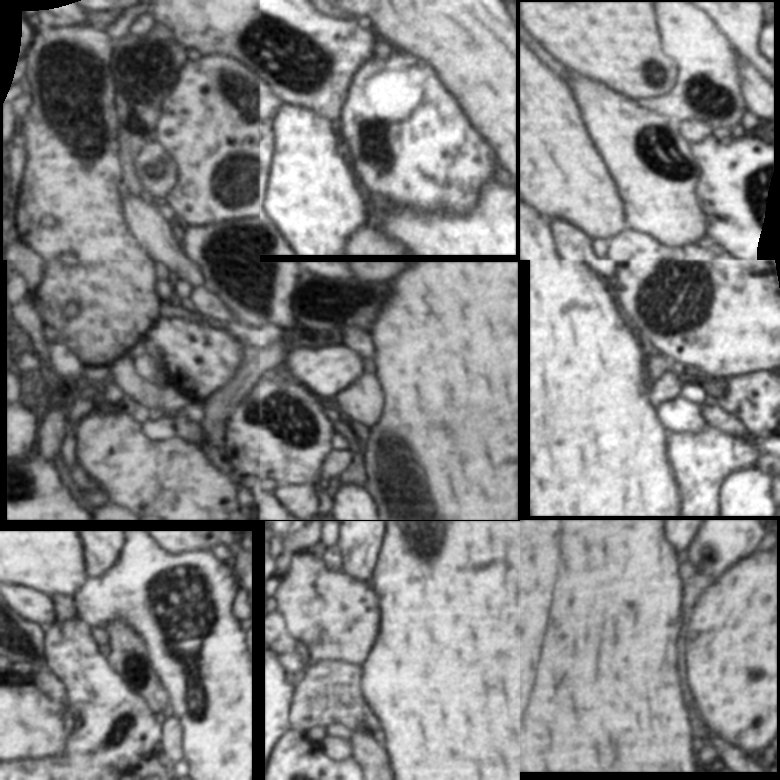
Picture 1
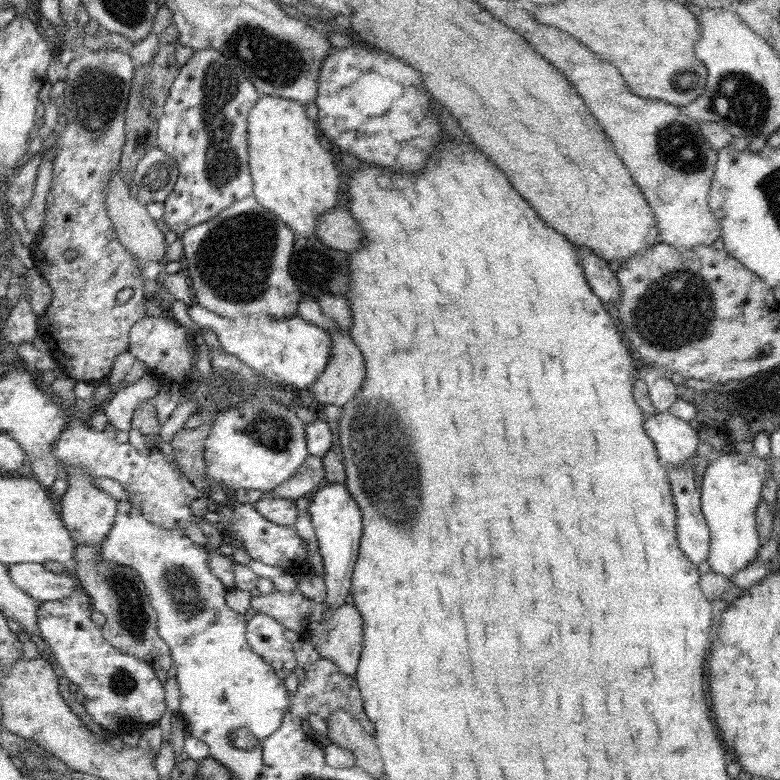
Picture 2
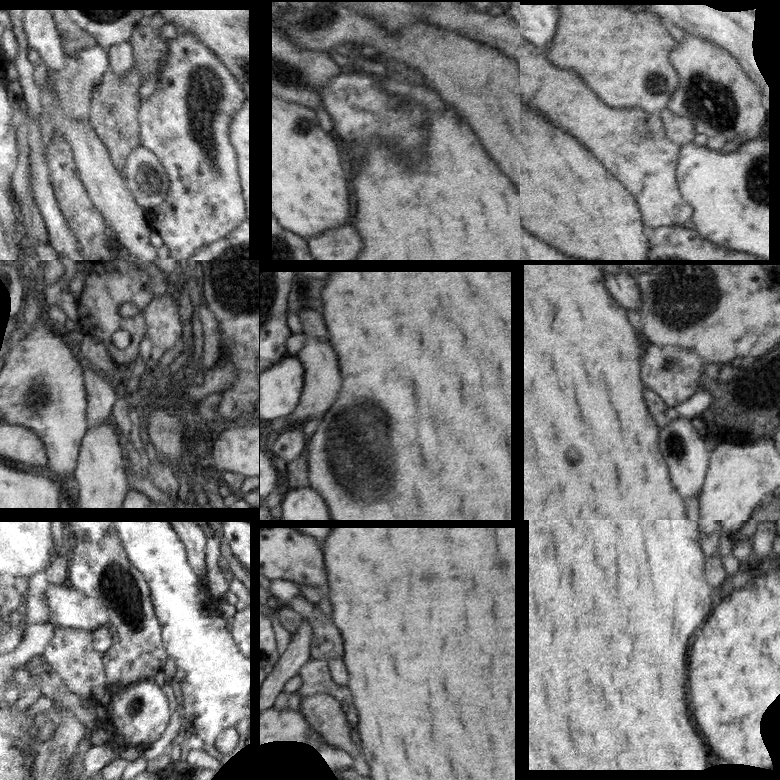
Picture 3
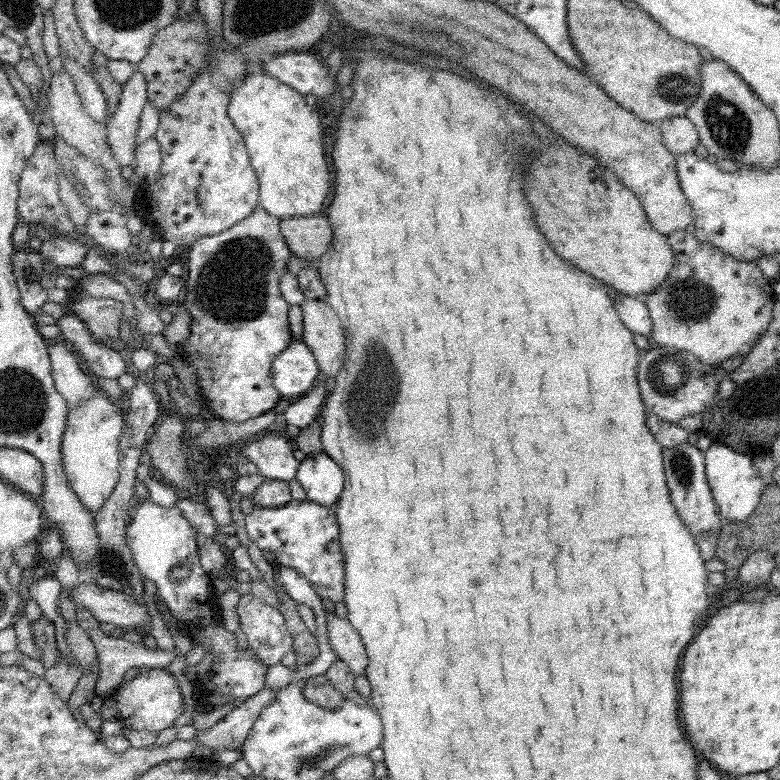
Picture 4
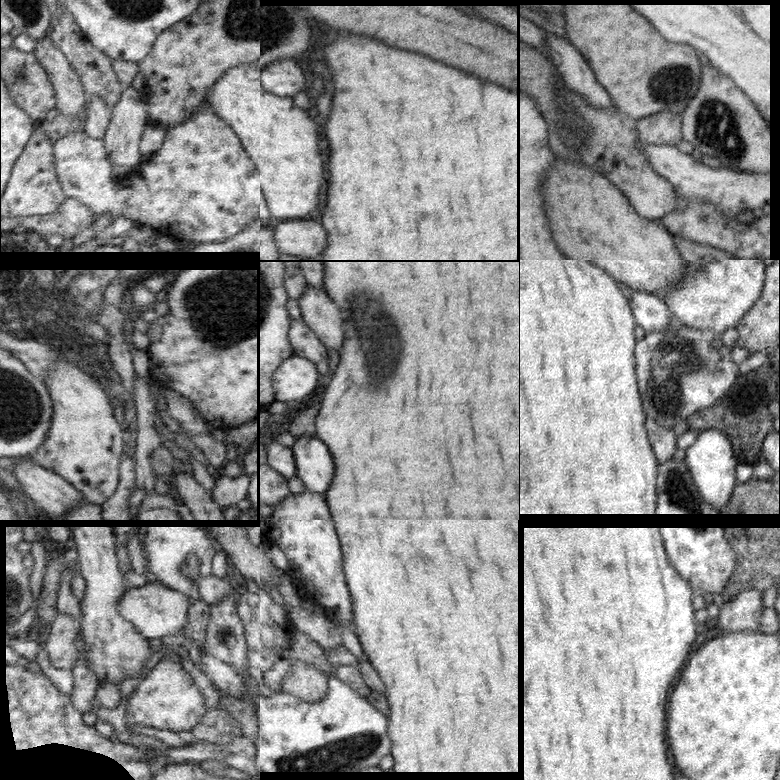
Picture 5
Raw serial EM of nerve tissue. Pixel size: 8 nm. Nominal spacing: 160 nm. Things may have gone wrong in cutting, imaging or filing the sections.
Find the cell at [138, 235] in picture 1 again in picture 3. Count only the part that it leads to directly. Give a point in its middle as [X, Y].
[112, 196]

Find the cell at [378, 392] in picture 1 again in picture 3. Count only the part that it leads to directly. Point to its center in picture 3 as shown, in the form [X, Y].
[323, 385]

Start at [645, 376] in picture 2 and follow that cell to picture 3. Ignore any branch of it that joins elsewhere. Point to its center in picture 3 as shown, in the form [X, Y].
[675, 374]

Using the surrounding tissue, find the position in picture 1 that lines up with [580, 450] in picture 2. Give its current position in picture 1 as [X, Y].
[598, 450]

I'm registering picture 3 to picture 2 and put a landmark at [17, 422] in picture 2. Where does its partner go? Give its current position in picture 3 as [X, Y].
[44, 406]

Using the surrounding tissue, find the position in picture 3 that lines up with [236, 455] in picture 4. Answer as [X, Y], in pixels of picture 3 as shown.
[227, 457]

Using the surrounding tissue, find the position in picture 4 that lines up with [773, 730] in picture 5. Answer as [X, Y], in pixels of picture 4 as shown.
[779, 707]

